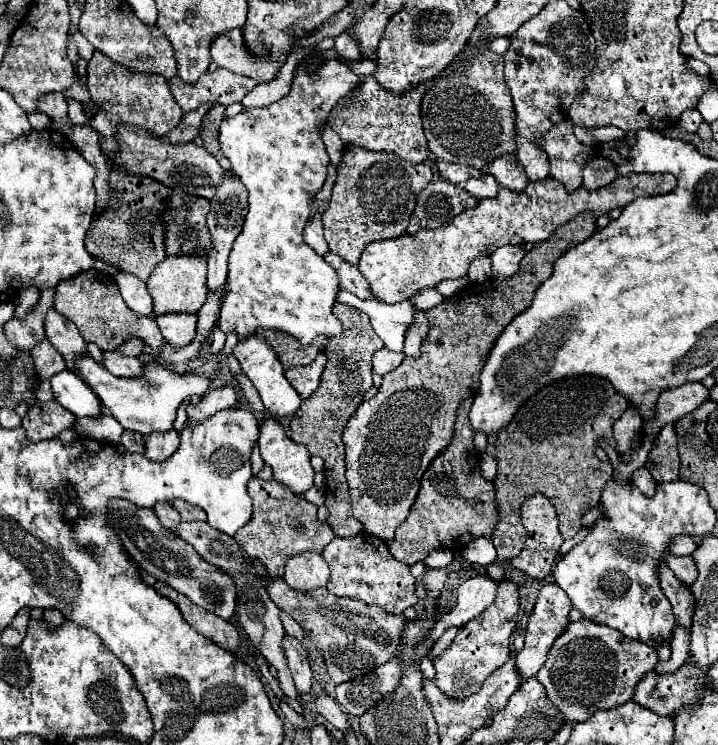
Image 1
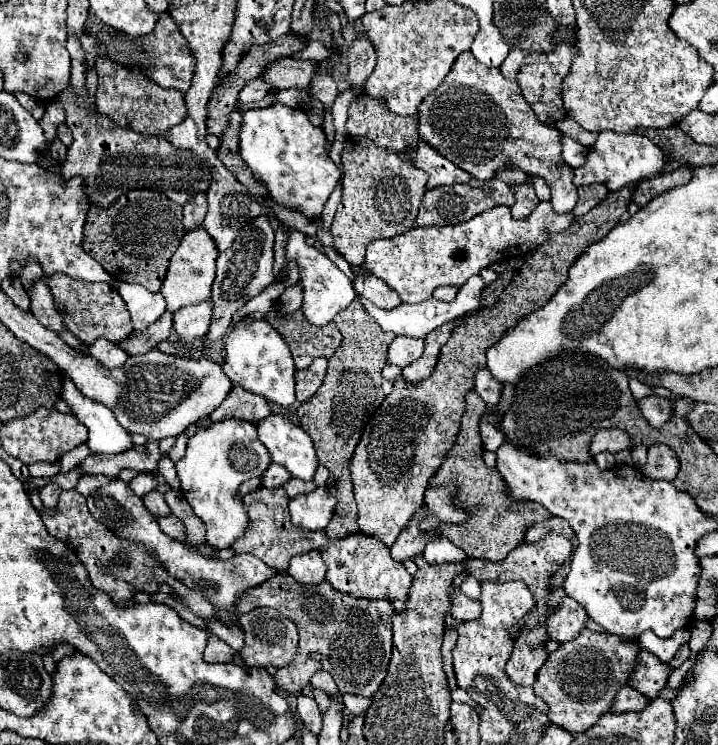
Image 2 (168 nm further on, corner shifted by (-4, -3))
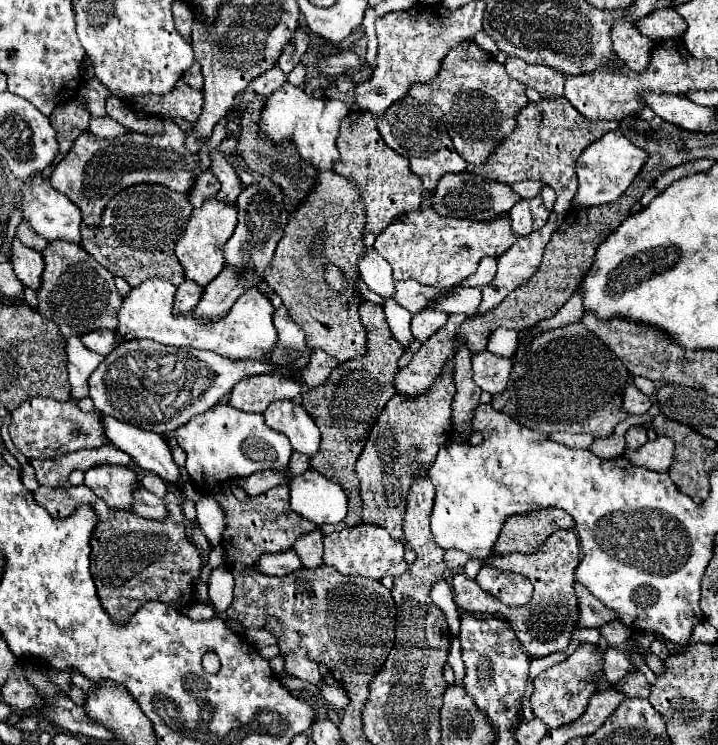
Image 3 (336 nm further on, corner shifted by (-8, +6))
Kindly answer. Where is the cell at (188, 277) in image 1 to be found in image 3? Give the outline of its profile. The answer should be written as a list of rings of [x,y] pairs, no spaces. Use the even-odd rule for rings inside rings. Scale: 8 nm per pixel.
[[[214,198],[206,200],[200,208],[192,210],[188,226],[176,244],[176,256],[184,268],[186,280],[194,280],[200,288],[204,288],[222,272],[222,268],[224,268],[222,246],[232,236],[234,228],[236,228],[236,208],[218,204],[218,200],[214,200]]]

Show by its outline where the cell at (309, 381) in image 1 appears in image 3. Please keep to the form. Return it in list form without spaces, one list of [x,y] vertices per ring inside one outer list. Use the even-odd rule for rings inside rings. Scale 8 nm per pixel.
[[[314,350],[310,364],[306,368],[302,368],[302,382],[306,388],[316,388],[320,384],[326,382],[326,376],[338,366],[338,360],[328,356],[322,350]]]

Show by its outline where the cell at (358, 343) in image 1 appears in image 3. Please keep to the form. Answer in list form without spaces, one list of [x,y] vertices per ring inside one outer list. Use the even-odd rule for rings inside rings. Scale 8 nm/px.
[[[362,300],[358,308],[362,326],[366,328],[366,356],[360,356],[358,360],[346,360],[338,364],[338,368],[328,376],[326,384],[320,384],[314,390],[304,392],[304,410],[314,418],[316,426],[322,432],[320,452],[312,460],[312,468],[324,474],[326,478],[338,482],[348,496],[348,514],[338,524],[324,524],[320,530],[324,534],[338,532],[350,526],[356,526],[362,522],[362,498],[360,498],[360,486],[354,470],[354,462],[360,456],[366,438],[374,426],[374,422],[380,416],[380,410],[384,404],[396,394],[394,388],[394,376],[398,372],[398,358],[404,354],[402,344],[392,336],[390,326],[384,318],[384,310],[380,304],[372,300]]]

